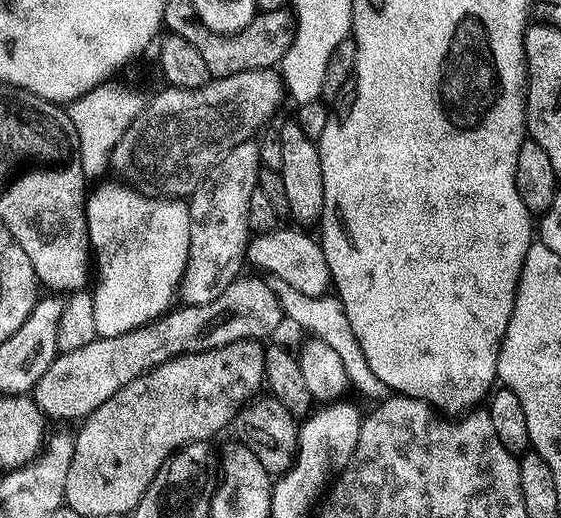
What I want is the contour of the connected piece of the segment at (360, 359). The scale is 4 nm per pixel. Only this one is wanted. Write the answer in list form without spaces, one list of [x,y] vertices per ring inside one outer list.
[[[268,275],[264,281],[275,294],[275,298],[279,300],[282,315],[301,329],[309,331],[309,334],[316,339],[327,342],[327,346],[330,346],[331,350],[334,350],[335,354],[342,359],[343,368],[347,371],[350,387],[353,390],[357,389],[359,393],[373,400],[372,402],[379,402],[387,397],[388,388],[385,383],[375,377],[367,360],[363,357],[362,348],[354,336],[354,331],[351,330],[351,324],[347,322],[346,312],[336,295],[321,296],[300,293],[299,290],[289,286],[283,278],[276,278],[274,275]]]

